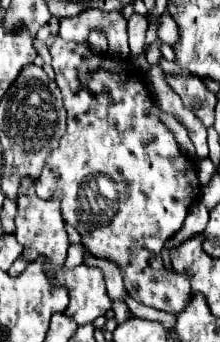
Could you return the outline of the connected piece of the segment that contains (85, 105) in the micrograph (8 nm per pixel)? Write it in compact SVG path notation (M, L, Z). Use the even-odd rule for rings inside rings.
M59 36L51 44L49 52L53 56L55 82L57 88L61 88L63 104L67 108L67 130L59 148L47 158L43 174L37 180L37 196L45 200L55 196L59 198L61 216L81 234L83 248L93 256L113 260L121 268L125 288L133 300L163 312L179 314L189 302L189 280L163 266L161 250L165 242L181 230L189 206L201 194L197 168L187 156L183 156L173 132L159 120L157 106L145 86L145 78L133 68L133 64L95 54L85 44L67 44ZM99 174L115 182L117 196L113 202L105 196L99 196L99 202L93 202L83 192L83 186Z

